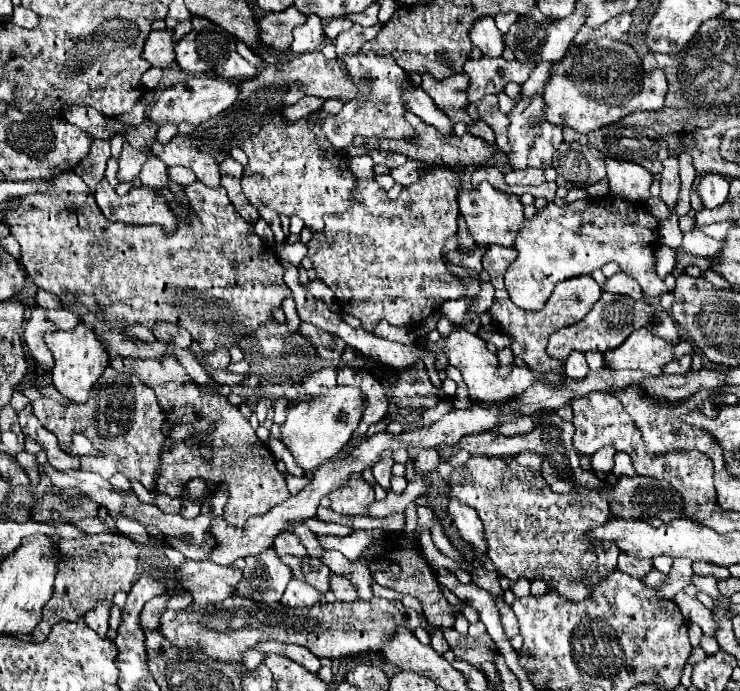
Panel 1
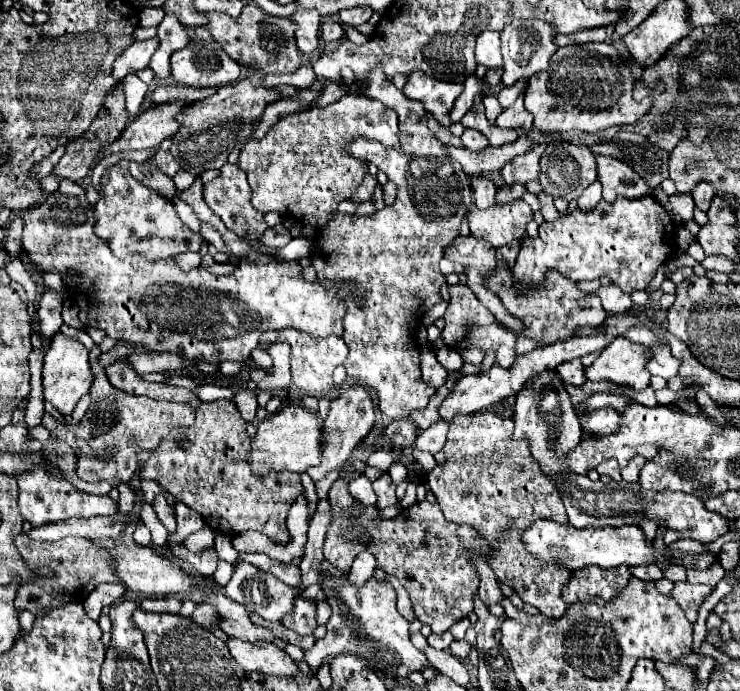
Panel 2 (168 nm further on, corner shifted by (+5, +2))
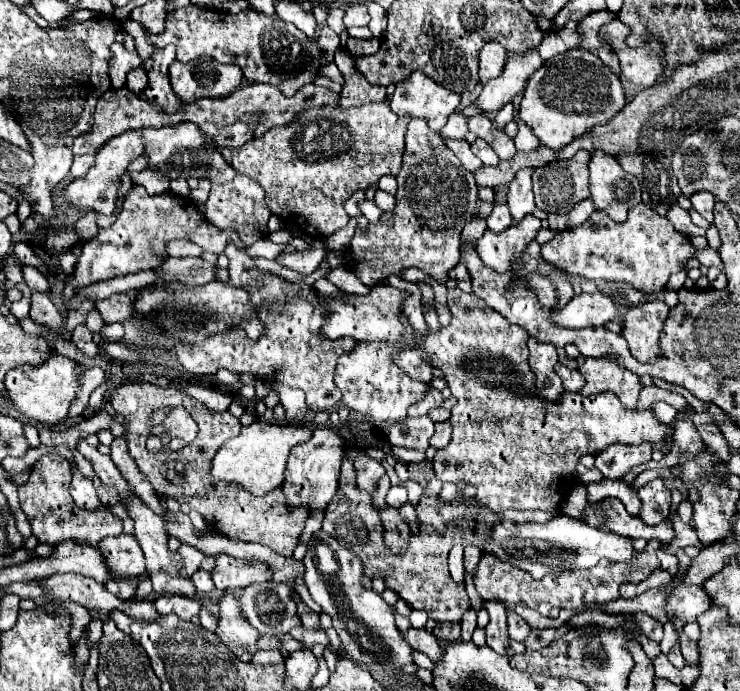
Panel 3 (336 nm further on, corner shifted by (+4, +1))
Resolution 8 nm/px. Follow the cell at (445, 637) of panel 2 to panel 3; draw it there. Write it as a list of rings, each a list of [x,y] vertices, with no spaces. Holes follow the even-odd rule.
[[[444,622],[434,628],[434,636],[442,640],[460,640],[460,622]]]

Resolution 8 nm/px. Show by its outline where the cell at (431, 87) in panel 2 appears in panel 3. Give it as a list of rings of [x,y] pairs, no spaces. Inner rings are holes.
[[[414,72],[408,80],[396,84],[396,90],[390,98],[390,108],[398,116],[416,116],[428,120],[428,126],[434,132],[448,122],[448,116],[460,104],[460,94],[440,88],[432,78],[422,72]]]

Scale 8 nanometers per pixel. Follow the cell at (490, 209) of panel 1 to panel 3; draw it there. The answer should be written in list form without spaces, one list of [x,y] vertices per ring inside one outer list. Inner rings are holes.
[[[528,214],[520,224],[512,224],[500,234],[486,230],[484,236],[476,240],[476,252],[488,268],[496,272],[508,272],[516,262],[522,260],[524,250],[536,238],[538,230],[540,220]]]

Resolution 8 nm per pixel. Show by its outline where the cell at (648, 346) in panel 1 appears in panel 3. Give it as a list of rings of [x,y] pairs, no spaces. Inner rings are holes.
[[[586,358],[578,368],[586,378],[586,386],[580,390],[582,396],[612,392],[620,398],[626,408],[636,408],[638,392],[642,390],[640,378],[616,364],[612,358]]]

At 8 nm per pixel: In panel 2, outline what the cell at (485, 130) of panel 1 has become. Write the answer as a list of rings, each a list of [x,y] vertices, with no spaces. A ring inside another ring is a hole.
[[[465,129],[463,131],[463,135],[461,135],[461,141],[463,141],[463,145],[465,147],[469,147],[471,151],[475,149],[485,149],[489,143],[487,143],[487,137],[485,135],[481,135],[479,131],[473,131],[473,129]]]

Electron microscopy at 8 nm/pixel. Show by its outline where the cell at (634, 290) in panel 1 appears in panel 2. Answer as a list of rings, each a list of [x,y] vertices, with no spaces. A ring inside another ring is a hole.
[[[611,283],[607,287],[599,287],[597,295],[601,297],[601,305],[607,313],[619,313],[619,311],[629,311],[633,307],[631,295],[625,293],[619,285]]]

